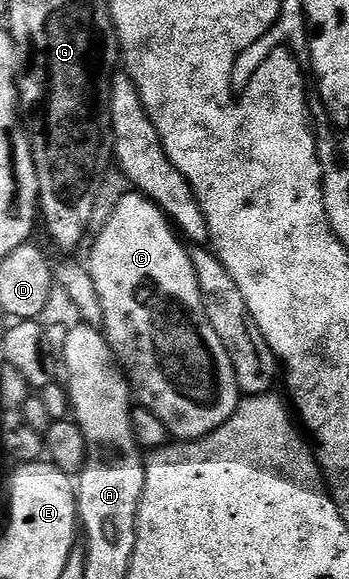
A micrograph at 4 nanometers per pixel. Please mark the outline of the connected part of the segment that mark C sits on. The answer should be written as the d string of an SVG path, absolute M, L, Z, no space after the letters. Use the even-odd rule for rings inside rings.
M141 193L122 198L97 235L88 266L92 281L96 281L96 293L100 293L101 330L130 381L133 398L156 413L175 440L210 435L232 417L240 402L240 392L232 361L206 316L187 244L166 214Z

